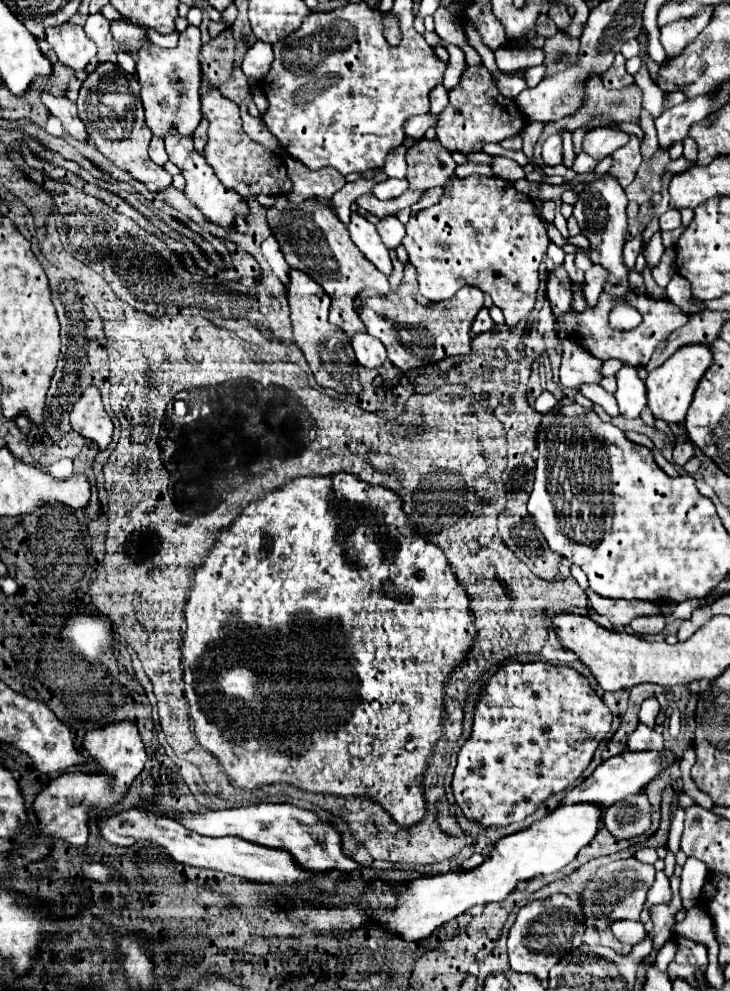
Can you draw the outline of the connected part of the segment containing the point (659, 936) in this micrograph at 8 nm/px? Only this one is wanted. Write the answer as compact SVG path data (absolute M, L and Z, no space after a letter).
M673 876L671 878L671 890L673 890L673 900L669 902L669 906L663 906L662 904L654 905L649 908L649 915L653 921L653 932L649 934L655 942L655 948L653 952L647 956L649 960L655 960L657 956L657 950L665 944L667 938L671 938L671 932L669 932L669 926L673 926L673 916L681 910L681 896L679 896L679 878Z

